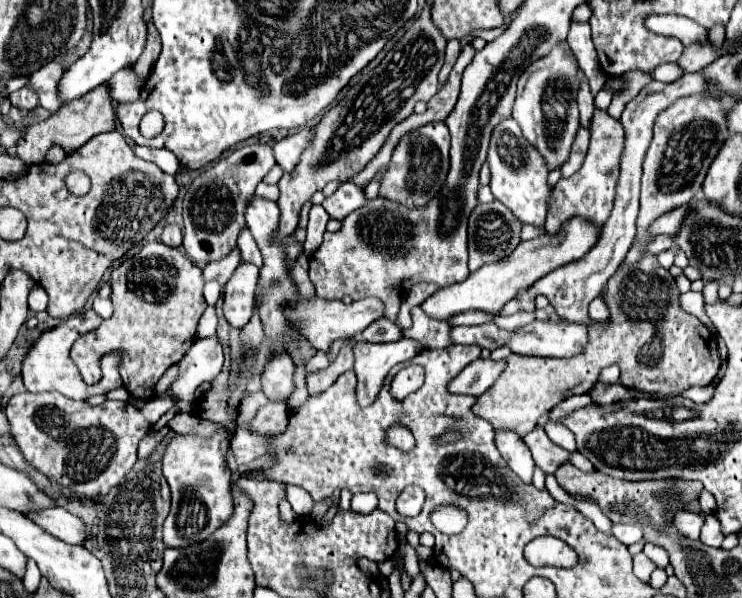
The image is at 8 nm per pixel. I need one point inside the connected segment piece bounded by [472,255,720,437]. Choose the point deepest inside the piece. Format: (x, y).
(659, 348)

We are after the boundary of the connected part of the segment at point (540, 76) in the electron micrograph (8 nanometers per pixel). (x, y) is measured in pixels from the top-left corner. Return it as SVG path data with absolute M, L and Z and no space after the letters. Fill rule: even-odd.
M560 43L544 59L532 63L532 67L528 67L518 79L518 95L512 109L512 119L516 119L520 125L524 139L540 151L550 171L568 161L570 147L580 127L576 91L576 59L566 51L566 43Z

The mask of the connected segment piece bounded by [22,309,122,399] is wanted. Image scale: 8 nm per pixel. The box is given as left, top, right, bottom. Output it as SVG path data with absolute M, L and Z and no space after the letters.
M88 309L86 313L78 315L78 317L68 317L64 323L46 329L40 333L40 337L32 343L32 347L28 349L24 361L22 361L22 379L28 391L32 393L42 393L42 391L60 391L62 395L66 395L68 399L88 399L90 395L104 395L112 389L122 387L122 379L120 373L118 377L112 377L112 385L108 379L102 379L100 383L96 383L94 387L86 385L78 373L78 367L74 365L74 361L70 359L70 347L72 343L82 337L84 333L96 329L102 323L102 317L98 313L94 313L92 309Z

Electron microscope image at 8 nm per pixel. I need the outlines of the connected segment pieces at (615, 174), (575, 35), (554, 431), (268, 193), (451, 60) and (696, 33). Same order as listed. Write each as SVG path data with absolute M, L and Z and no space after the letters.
M594 109L594 115L590 119L590 147L584 159L584 165L580 171L576 171L568 179L560 179L556 187L552 189L552 199L548 205L548 217L546 217L546 233L558 235L562 225L572 217L588 219L594 227L602 229L608 221L614 197L616 197L616 183L620 177L620 157L624 151L624 127L618 119L610 117L604 109Z
M572 23L566 43L570 45L574 57L578 59L578 65L582 67L584 75L588 77L592 95L596 95L600 91L600 87L604 87L608 77L604 75L604 71L600 71L600 63L596 59L596 49L590 39L590 25L588 23Z
M546 423L544 431L548 433L548 437L550 437L556 445L560 445L560 447L564 447L564 449L568 449L568 451L576 451L576 437L574 437L574 433L572 433L568 427L564 427L564 425L554 425L554 423Z
M258 183L256 195L264 197L264 199L270 199L270 201L276 201L278 199L278 187L276 185L266 185L266 183Z
M458 39L448 41L448 47L446 47L446 61L444 61L444 67L440 69L440 75L438 75L440 85L446 83L450 71L452 71L452 67L454 67L454 63L456 63L456 59L458 59L458 55L460 55L460 41L458 41Z
M650 15L646 19L646 23L648 23L650 31L682 39L684 47L708 41L708 31L704 27L700 27L696 21L688 19L688 17L680 17L680 15Z

